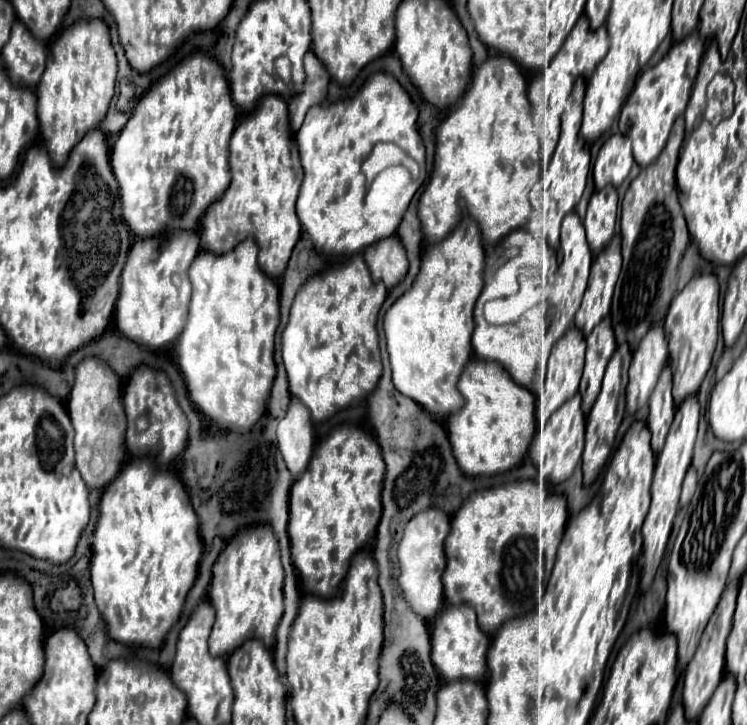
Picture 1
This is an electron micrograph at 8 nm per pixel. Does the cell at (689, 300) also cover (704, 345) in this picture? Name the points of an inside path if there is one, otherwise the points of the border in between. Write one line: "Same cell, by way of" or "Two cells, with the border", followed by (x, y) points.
Same cell, by way of (694, 340)

